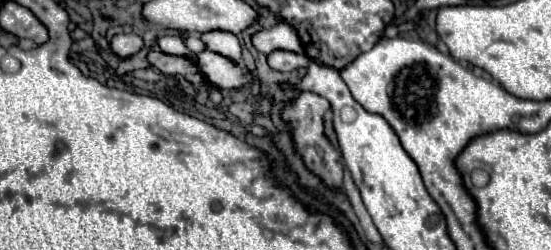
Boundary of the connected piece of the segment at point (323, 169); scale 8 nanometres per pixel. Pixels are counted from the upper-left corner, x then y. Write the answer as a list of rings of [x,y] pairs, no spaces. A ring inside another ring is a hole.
[[[303,91],[291,101],[287,101],[281,109],[281,121],[289,125],[293,143],[297,147],[297,153],[301,155],[305,167],[317,175],[329,189],[333,191],[343,191],[343,165],[339,163],[341,153],[331,145],[331,141],[325,137],[325,125],[323,125],[323,115],[331,109],[329,101],[317,93]]]

